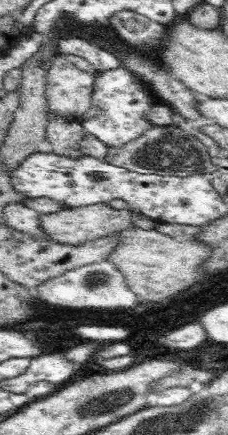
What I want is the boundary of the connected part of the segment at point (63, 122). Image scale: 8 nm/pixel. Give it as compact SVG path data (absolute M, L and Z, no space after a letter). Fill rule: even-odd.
M53 110L46 111L46 140L51 144L50 153L73 160L85 158L81 144L85 133L81 120L62 117Z

